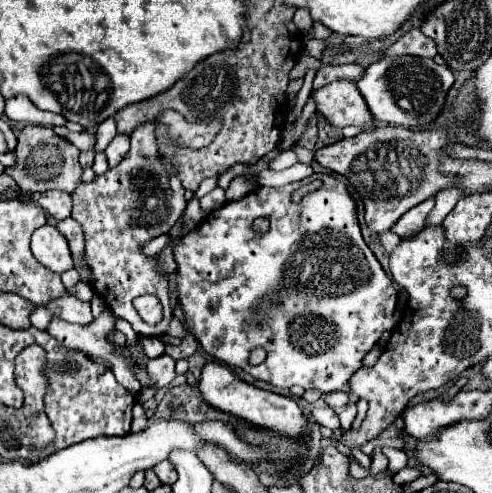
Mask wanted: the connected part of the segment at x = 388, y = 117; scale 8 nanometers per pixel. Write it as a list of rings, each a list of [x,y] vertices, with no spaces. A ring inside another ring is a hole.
[[[384,56],[364,70],[364,76],[358,80],[358,90],[376,120],[394,126],[424,128],[440,112],[444,96],[452,84],[454,76],[450,68],[438,66],[432,58]]]

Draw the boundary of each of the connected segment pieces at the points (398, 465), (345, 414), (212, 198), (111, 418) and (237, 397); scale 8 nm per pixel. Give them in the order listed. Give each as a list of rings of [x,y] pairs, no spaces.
[[[386,446],[386,448],[384,448],[384,454],[388,456],[388,468],[386,468],[386,470],[390,470],[392,474],[394,474],[394,472],[400,472],[402,468],[406,468],[408,456],[406,456],[404,450],[396,450],[396,448],[392,448],[392,446]]]
[[[348,404],[348,406],[340,412],[340,426],[342,426],[344,430],[350,430],[354,418],[356,418],[356,404]]]
[[[216,186],[212,192],[208,192],[206,196],[200,198],[200,204],[206,212],[212,212],[212,210],[220,208],[220,204],[224,204],[224,202],[226,202],[226,196],[224,196],[224,190],[220,186]]]
[[[72,350],[72,368],[68,368],[66,372],[46,372],[46,374],[50,378],[50,386],[46,390],[44,402],[46,414],[54,426],[55,439],[40,454],[40,460],[78,440],[102,434],[124,436],[130,432],[132,406],[138,402],[138,396],[120,386],[108,366],[96,364],[86,354]]]
[[[206,362],[204,364],[202,378],[200,378],[200,392],[210,406],[220,408],[224,412],[232,412],[234,416],[248,420],[252,426],[270,428],[270,430],[276,430],[276,432],[290,436],[290,438],[306,438],[308,436],[308,432],[306,432],[308,422],[302,416],[294,398],[288,398],[288,396],[282,396],[276,392],[268,392],[268,390],[262,390],[254,384],[248,384],[248,382],[240,380],[232,372],[232,368],[222,366],[220,362]]]

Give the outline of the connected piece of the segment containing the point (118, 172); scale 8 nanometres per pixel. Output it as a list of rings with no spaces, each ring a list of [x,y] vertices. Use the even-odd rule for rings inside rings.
[[[164,110],[158,114],[154,122],[138,124],[130,138],[130,150],[124,160],[110,168],[108,172],[96,176],[92,182],[80,182],[72,196],[72,218],[80,222],[84,230],[84,256],[82,264],[92,272],[90,284],[94,292],[108,304],[108,308],[128,320],[138,334],[144,336],[162,336],[172,320],[172,302],[170,302],[170,274],[166,274],[160,266],[160,256],[146,256],[142,252],[144,244],[160,234],[168,234],[172,226],[180,220],[186,196],[184,186],[176,174],[172,160],[158,156],[156,142],[156,122],[164,122],[170,126],[170,134],[180,138],[180,144],[202,148],[210,144],[212,136],[218,132],[218,122],[214,124],[188,124],[184,116],[176,110]],[[142,294],[154,294],[160,298],[164,306],[164,318],[160,324],[146,324],[136,312],[132,300]]]

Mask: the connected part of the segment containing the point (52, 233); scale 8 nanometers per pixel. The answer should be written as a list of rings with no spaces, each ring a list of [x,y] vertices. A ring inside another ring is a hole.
[[[50,224],[40,226],[32,234],[32,254],[46,268],[62,274],[74,266],[68,240]]]

